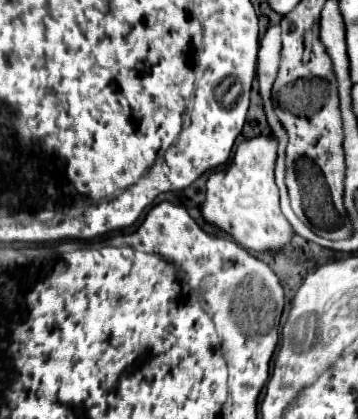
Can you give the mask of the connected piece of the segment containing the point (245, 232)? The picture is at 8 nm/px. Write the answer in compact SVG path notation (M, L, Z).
M255 137L241 141L235 149L233 161L213 171L207 179L207 199L203 203L203 217L217 225L223 233L233 237L241 247L265 251L281 251L291 241L291 225L283 219L279 209L279 191L273 179L277 141L271 137Z

